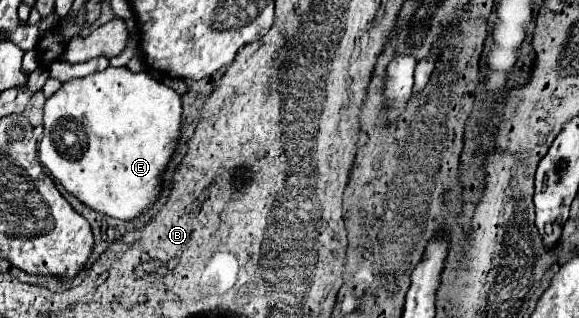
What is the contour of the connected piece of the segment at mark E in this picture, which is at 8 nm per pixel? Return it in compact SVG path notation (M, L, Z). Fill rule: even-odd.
M109 66L101 72L63 82L43 104L43 130L39 160L51 176L93 210L113 218L131 220L153 204L159 194L161 174L175 150L181 130L181 96L145 70L131 72L127 66Z

